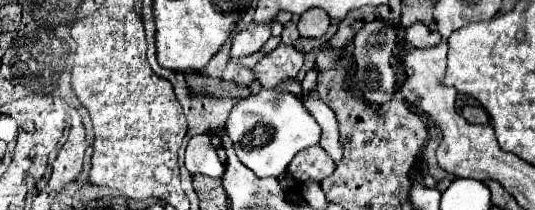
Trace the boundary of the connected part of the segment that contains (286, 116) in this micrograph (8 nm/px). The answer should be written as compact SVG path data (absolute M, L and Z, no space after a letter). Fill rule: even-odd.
M260 88L258 94L250 94L248 98L242 98L234 104L228 122L226 122L226 130L228 136L232 136L234 142L234 150L236 156L240 158L240 162L244 166L248 166L256 176L264 178L264 176L274 176L278 178L282 172L286 172L288 164L292 162L292 158L308 148L320 142L322 136L322 128L320 124L314 120L314 116L304 108L302 100L290 92L278 92L276 88ZM256 126L266 126L270 130L274 130L272 140L260 148L252 148L252 146L242 146L242 138L246 134L250 134Z

